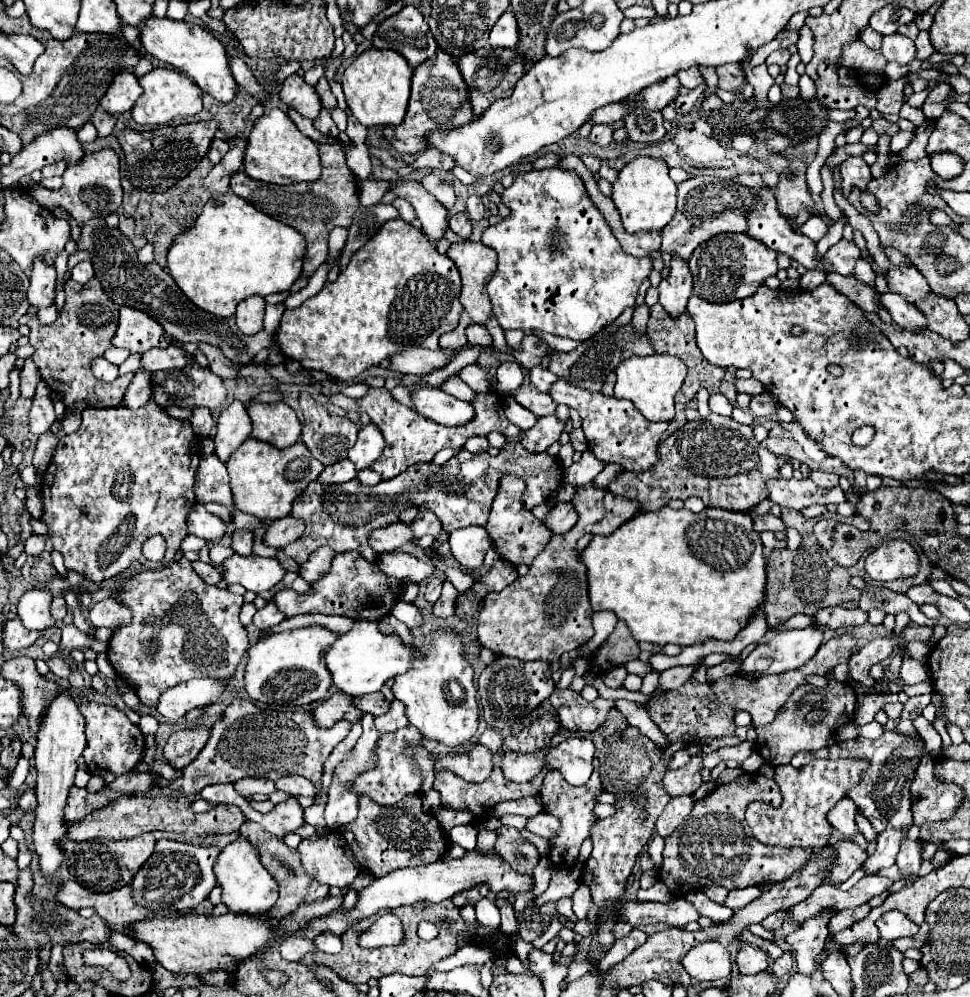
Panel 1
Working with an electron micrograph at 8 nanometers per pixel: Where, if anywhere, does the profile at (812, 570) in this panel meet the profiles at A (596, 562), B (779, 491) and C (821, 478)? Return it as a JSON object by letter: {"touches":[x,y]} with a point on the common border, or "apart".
{"A":{"touches":[766,581]},"B":{"touches":[791,508]},"C":"apart"}

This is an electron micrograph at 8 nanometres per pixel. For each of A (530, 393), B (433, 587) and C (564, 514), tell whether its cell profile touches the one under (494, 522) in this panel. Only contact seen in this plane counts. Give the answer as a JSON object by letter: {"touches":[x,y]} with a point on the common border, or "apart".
{"A":"apart","B":"apart","C":{"touches":[548,527]}}

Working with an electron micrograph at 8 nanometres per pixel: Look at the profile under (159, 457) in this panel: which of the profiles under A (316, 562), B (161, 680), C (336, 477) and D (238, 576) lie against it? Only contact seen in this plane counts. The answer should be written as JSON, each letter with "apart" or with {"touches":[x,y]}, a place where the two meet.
{"A":"apart","B":{"touches":[161,567]},"C":"apart","D":"apart"}

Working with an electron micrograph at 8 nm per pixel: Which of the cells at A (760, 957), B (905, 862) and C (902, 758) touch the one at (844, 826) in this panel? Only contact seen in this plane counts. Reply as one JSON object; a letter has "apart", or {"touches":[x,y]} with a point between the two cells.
{"A":"apart","B":"apart","C":{"touches":[853,802]}}

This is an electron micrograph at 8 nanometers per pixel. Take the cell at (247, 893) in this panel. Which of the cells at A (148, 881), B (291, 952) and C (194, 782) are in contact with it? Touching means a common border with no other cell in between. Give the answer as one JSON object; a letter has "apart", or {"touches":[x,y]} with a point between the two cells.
{"A":{"touches":[213,867]},"B":"apart","C":"apart"}

